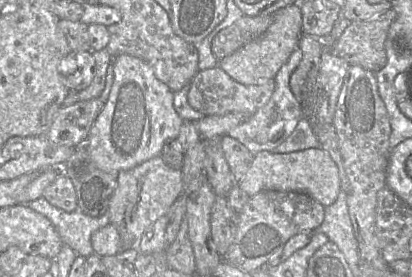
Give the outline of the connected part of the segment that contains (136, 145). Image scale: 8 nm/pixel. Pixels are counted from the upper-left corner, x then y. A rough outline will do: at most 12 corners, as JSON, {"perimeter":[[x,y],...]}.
{"perimeter":[[113,57],[83,145],[117,174],[160,156],[184,120],[148,63]]}

